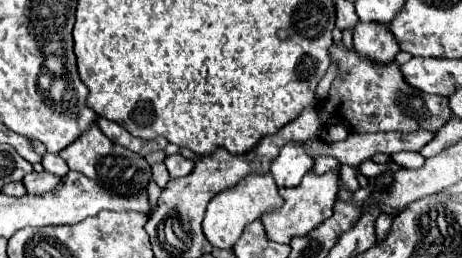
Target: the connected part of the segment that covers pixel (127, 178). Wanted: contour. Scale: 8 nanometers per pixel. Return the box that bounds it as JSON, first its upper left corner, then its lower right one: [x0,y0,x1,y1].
[60,125,152,195]

